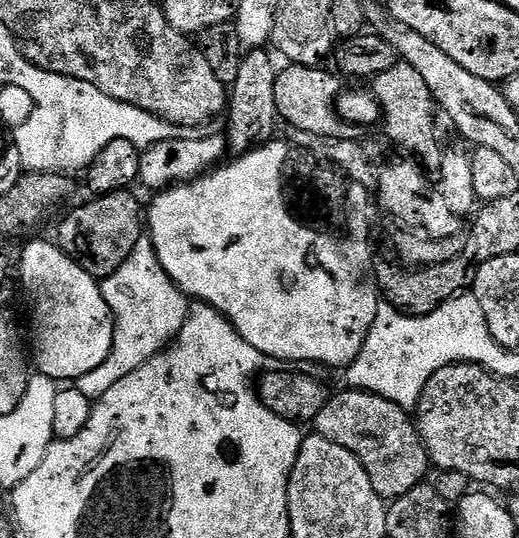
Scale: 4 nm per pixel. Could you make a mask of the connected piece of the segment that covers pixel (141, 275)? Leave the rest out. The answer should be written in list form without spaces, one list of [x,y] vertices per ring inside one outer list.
[[[137,255],[130,257],[108,278],[105,298],[115,322],[113,350],[102,365],[95,367],[95,371],[75,382],[75,388],[90,399],[100,399],[119,383],[119,379],[123,379],[123,375],[131,375],[131,371],[156,357],[181,332],[189,317],[190,298],[164,276],[149,273],[148,263],[139,258]]]

